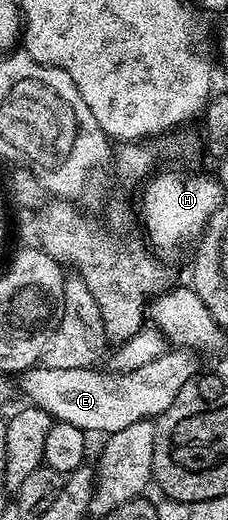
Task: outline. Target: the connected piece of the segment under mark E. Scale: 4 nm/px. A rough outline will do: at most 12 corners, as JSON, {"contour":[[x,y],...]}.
{"contour":[[172,348],[141,369],[22,372],[52,420],[104,436],[154,420],[198,376]]}

